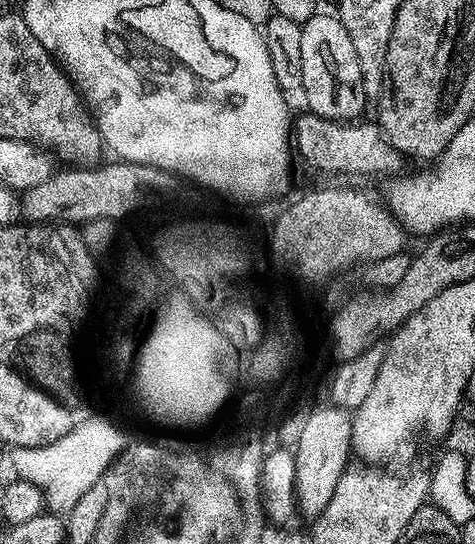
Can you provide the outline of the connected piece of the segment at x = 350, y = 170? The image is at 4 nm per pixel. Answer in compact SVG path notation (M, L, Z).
M304 112L304 117L294 118L293 145L299 148L299 157L311 169L319 173L348 173L351 177L367 177L370 173L387 173L386 175L399 175L404 172L405 157L389 143L389 139L374 120L356 119L353 121L330 121L319 117L316 113Z

